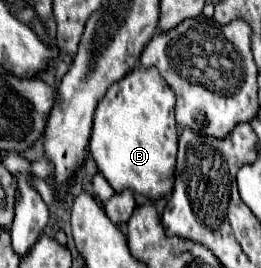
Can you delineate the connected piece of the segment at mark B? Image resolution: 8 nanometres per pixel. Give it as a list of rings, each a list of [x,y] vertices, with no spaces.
[[[136,68],[110,86],[96,112],[90,136],[90,154],[114,192],[134,190],[158,200],[174,188],[178,126],[174,120],[174,92],[154,68]]]

